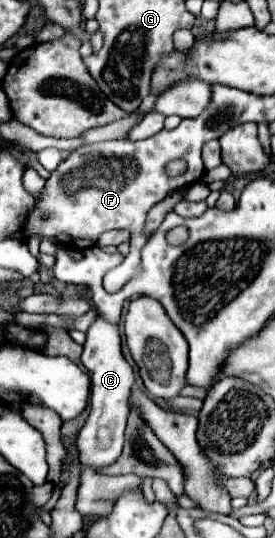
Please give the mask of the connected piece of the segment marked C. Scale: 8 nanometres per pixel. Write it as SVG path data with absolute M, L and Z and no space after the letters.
M96 317L96 321L90 325L86 333L86 343L82 351L82 365L86 367L90 377L90 415L84 421L76 443L80 451L80 463L84 467L92 467L94 471L112 465L122 453L126 415L128 415L128 397L132 391L134 377L132 377L130 363L122 355L120 343L122 339L118 327Z

